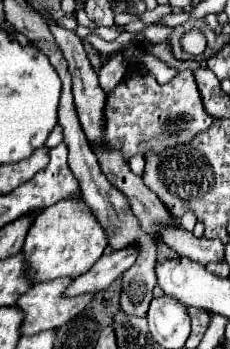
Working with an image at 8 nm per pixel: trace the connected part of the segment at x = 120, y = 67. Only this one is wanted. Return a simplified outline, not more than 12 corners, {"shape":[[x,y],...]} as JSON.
{"shape":[[112,57],[100,69],[100,87],[106,93],[124,79],[126,61]]}

